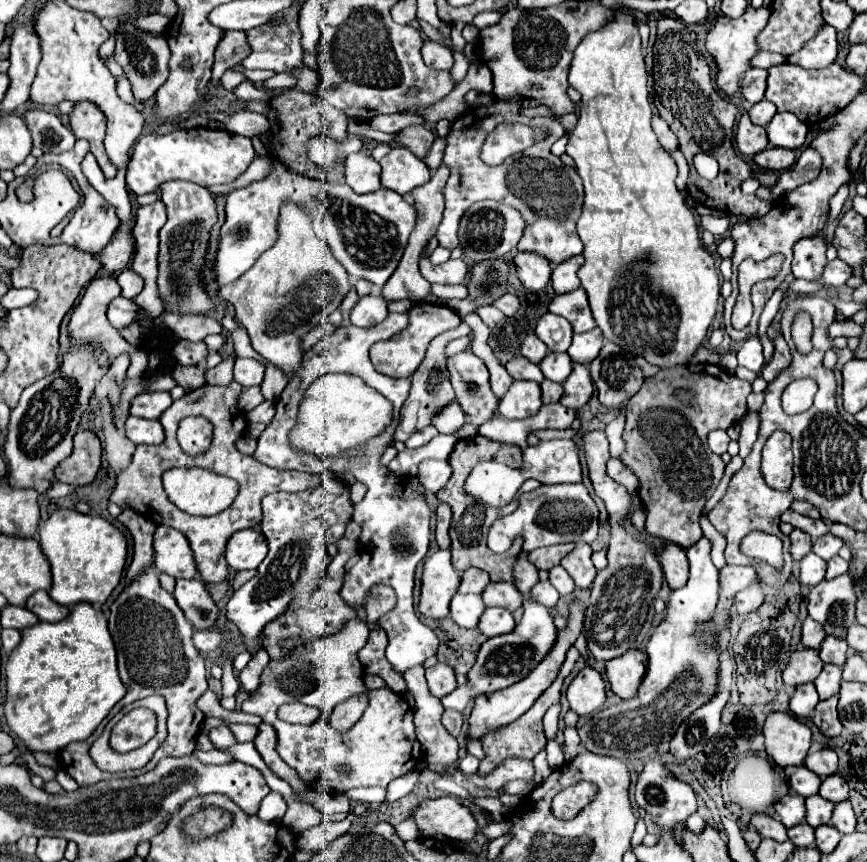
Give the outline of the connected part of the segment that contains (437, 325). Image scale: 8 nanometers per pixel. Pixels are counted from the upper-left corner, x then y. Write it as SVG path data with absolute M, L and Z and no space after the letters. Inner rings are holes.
M429 302L429 312L423 308L423 304L417 304L407 314L409 314L409 324L407 324L407 328L403 332L399 332L399 336L377 342L371 348L371 362L373 362L375 370L385 374L385 376L395 376L395 378L411 376L417 370L417 366L421 364L421 360L423 360L423 356L425 356L425 352L429 348L429 342L435 336L439 336L441 332L453 330L453 328L457 328L461 324L461 318L455 312L451 312L447 306L431 304L431 302Z

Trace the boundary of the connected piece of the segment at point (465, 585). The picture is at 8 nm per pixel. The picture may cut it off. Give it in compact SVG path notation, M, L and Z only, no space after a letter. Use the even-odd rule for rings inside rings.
M469 568L469 570L465 570L463 576L461 576L459 592L461 592L461 594L481 594L487 584L489 584L487 572L483 572L483 570L479 570L479 568Z

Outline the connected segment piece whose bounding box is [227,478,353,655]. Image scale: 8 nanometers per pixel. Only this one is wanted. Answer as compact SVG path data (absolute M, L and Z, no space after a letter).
M329 478L313 490L303 492L277 492L263 498L263 520L261 530L267 536L269 554L259 564L257 576L243 584L231 596L227 604L227 620L233 622L240 630L247 651L253 655L261 645L258 635L263 626L275 620L287 604L305 588L313 584L313 580L323 576L323 568L327 562L327 532L329 536L343 536L353 512L351 492L343 480Z

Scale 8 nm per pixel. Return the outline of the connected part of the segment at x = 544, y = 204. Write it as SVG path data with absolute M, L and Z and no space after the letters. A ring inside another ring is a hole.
M495 100L491 106L477 106L461 114L453 124L449 134L445 136L445 156L443 164L449 168L449 180L443 188L445 196L445 212L443 220L437 228L439 246L453 250L457 240L457 222L463 212L475 200L499 200L521 212L525 220L525 232L519 240L519 250L523 252L537 252L545 256L553 264L561 264L577 254L583 252L583 242L575 232L575 224L583 210L583 184L575 168L565 168L561 158L551 154L551 144L565 134L565 128L555 116L537 116L529 118L521 114L521 106L515 102L501 102ZM503 122L529 124L529 126L547 126L549 136L529 150L529 154L511 156L515 164L511 166L487 166L480 158L480 151L487 134ZM459 178L459 184L457 184Z

